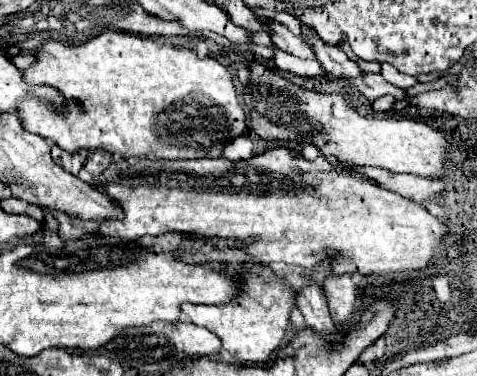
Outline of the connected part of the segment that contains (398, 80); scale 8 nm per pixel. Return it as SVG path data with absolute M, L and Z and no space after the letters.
M382 64L382 76L384 76L390 84L394 84L394 86L398 86L398 88L402 88L402 90L412 88L412 86L418 82L416 78L412 78L412 76L408 76L408 74L398 72L392 64Z

